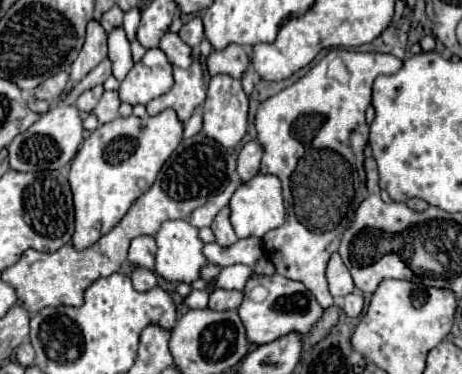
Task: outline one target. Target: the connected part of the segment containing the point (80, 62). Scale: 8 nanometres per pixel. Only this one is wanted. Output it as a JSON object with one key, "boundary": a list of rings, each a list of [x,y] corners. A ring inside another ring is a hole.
{"boundary":[[[98,22],[88,24],[86,44],[70,68],[70,84],[80,82],[80,78],[84,78],[94,66],[98,66],[106,58],[106,38],[108,36],[104,34],[104,28]]]}

